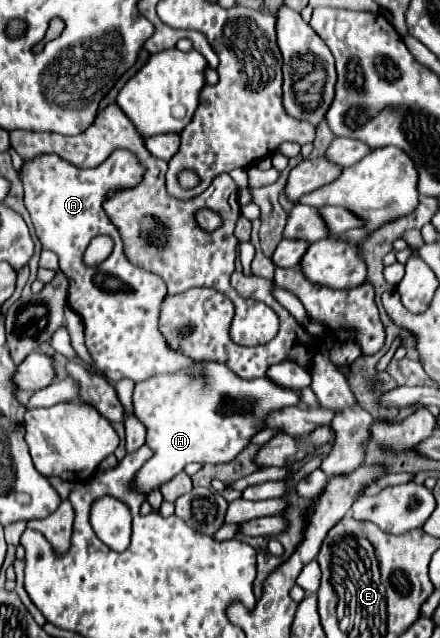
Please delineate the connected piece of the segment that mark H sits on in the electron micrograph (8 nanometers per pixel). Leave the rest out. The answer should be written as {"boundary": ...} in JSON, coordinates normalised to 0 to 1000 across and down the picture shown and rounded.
{"boundary":[[[484,566],[307,600],[302,638],[334,669],[334,697],[348,704],[348,716],[307,741],[302,770],[339,776],[430,726],[498,729],[530,723],[570,694],[570,685],[598,676],[611,647],[680,632],[680,613],[670,610],[639,607],[611,591],[557,597],[516,572]]]}

